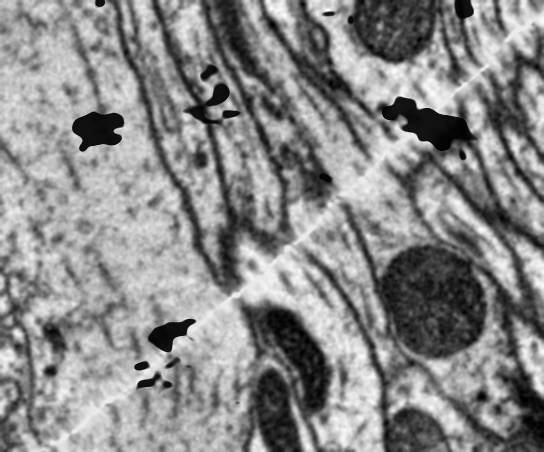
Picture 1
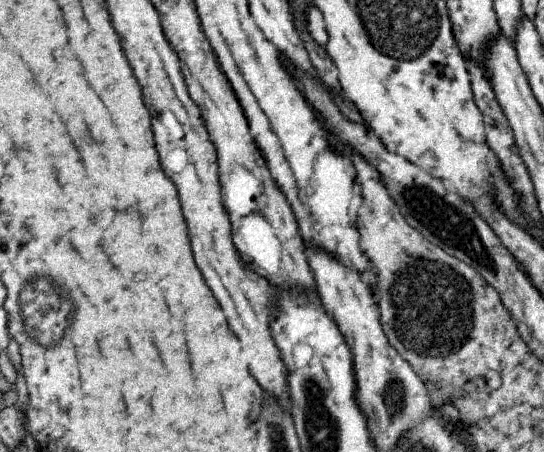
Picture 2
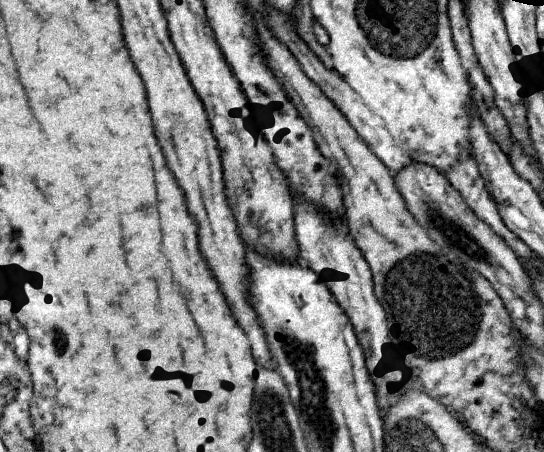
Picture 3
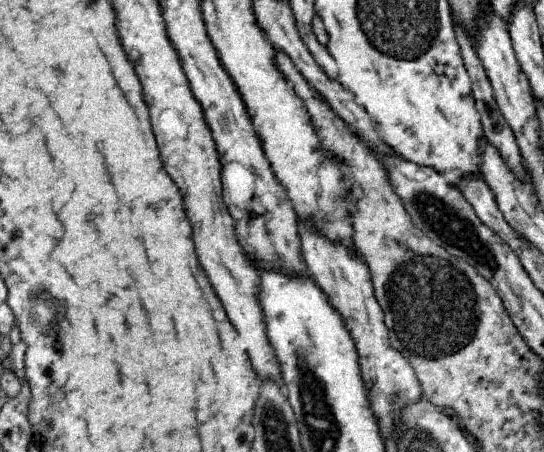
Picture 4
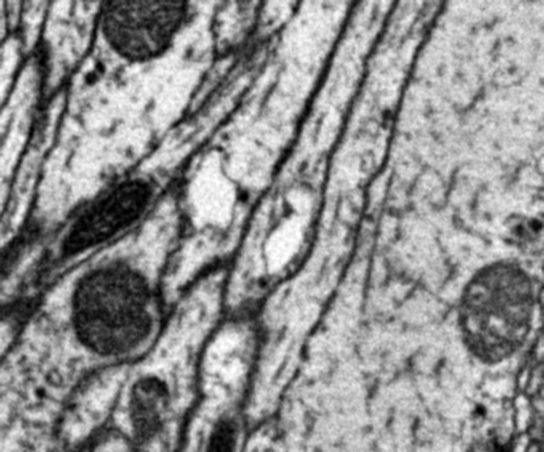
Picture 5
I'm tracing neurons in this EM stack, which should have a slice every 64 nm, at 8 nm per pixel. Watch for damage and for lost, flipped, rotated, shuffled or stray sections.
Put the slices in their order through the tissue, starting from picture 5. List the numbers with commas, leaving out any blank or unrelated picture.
5, 2, 4, 3, 1

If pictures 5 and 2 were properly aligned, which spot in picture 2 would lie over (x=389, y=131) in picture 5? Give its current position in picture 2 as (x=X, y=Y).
(x=154, y=131)

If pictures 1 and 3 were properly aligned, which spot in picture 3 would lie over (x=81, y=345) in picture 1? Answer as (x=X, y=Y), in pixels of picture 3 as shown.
(x=84, y=342)

